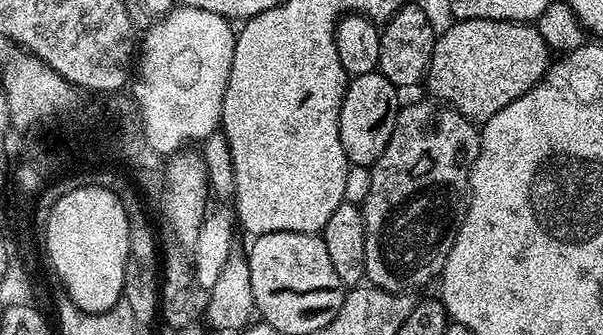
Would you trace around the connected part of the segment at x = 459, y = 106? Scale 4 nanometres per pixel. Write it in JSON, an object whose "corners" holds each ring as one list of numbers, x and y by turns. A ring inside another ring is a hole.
{"corners":[[462,19,451,24,437,38,432,50,432,60,428,66,426,88,433,100,447,105,460,115,473,121,483,121,494,117,498,109,506,109,510,101,518,101,541,77,548,72,550,52,546,41,539,35,536,25,530,23,511,23,493,19]]}

